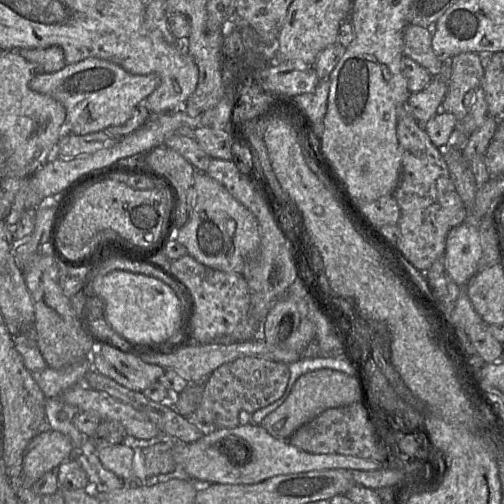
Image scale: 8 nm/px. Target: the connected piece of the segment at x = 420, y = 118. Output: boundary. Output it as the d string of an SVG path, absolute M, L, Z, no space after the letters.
M435 76L423 90L410 93L407 106L421 128L438 113L446 91L446 83Z

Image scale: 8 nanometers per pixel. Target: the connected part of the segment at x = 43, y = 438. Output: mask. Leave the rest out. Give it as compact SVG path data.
M54 430L37 434L28 444L22 463L25 486L32 486L49 471L56 470L63 462L74 457L71 439Z

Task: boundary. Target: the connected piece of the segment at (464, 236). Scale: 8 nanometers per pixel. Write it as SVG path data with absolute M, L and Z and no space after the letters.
M463 222L452 228L447 234L443 255L450 278L459 286L466 286L479 271L482 256L477 224Z

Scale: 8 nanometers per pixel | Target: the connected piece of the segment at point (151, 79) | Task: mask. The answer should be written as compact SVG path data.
M86 58L67 64L61 71L33 77L30 88L61 103L66 111L64 132L85 135L104 131L128 121L135 106L145 100L161 83L159 75L134 75L121 66L99 58Z

